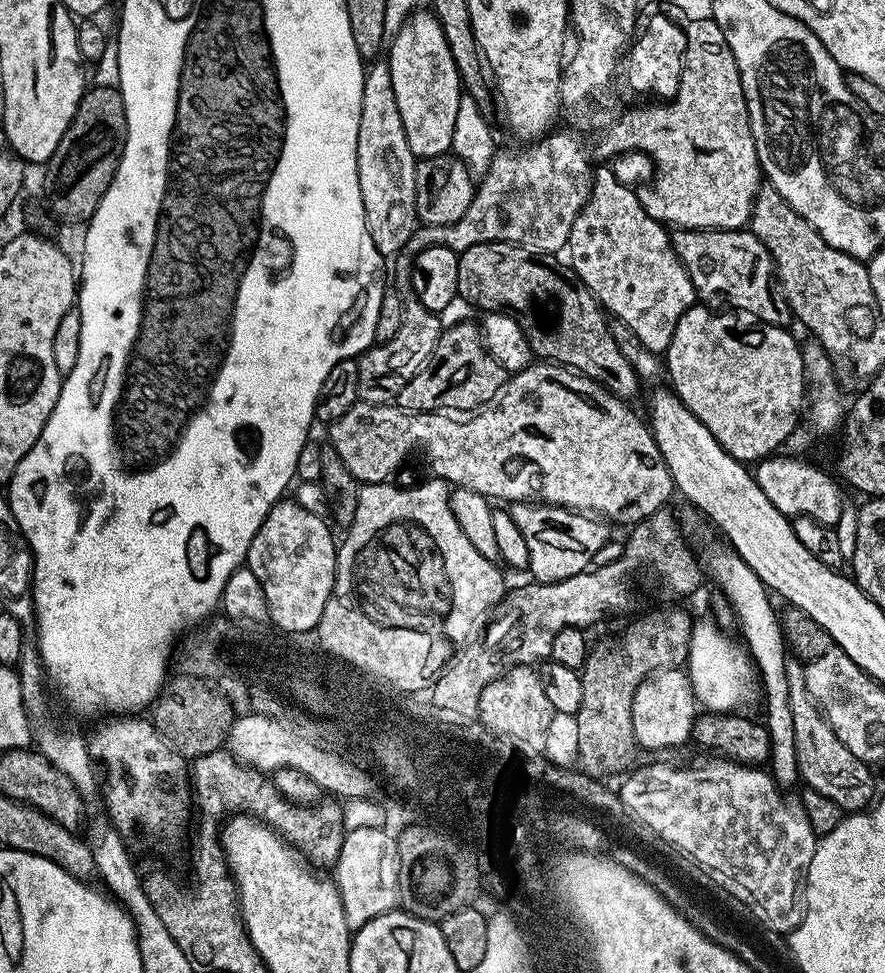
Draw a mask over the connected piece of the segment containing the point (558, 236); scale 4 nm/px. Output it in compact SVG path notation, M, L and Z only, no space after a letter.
M520 146L501 147L496 152L493 160L486 169L484 175L475 185L473 201L462 218L452 225L428 225L417 227L416 233L406 242L403 252L395 257L396 284L400 290L408 290L412 287L412 262L422 250L433 248L435 244L443 248L454 250L457 254L470 250L470 246L478 246L482 242L494 242L504 240L507 244L531 246L537 252L545 254L560 254L568 247L570 230L576 221L576 204L580 203L580 196L586 196L580 192L580 184L584 184L584 176L576 176L576 164L572 168L548 168L548 160L540 160L540 156L520 156Z

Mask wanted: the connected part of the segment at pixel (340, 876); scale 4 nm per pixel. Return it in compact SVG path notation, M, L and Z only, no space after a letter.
M384 828L354 830L345 835L338 862L334 865L334 883L342 898L342 910L346 914L349 929L361 928L366 922L393 911L400 899L400 863L396 853L396 841L387 836Z

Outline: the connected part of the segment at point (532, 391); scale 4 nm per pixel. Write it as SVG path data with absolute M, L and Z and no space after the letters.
M533 362L505 383L494 406L469 415L469 420L455 420L455 415L443 411L409 412L395 403L357 402L342 418L331 421L327 439L361 485L382 484L395 477L392 475L408 452L421 448L432 467L431 475L449 485L472 488L496 502L543 501L585 514L599 514L620 526L635 526L667 505L664 503L674 496L674 485L651 427L628 407L589 376L562 364Z

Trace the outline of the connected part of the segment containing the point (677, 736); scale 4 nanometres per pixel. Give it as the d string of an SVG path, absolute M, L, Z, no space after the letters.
M664 668L654 672L638 686L634 694L634 734L637 745L644 748L676 748L689 743L692 727L698 715L696 695L688 681L687 671Z

